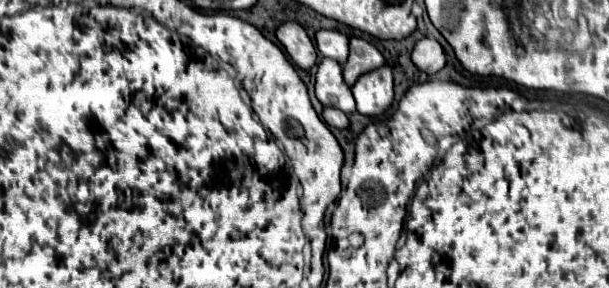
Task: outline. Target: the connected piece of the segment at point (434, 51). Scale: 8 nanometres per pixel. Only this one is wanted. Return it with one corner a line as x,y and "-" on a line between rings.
425,36
415,44
415,48
411,52
411,60
421,72
431,76
445,66
445,52
435,38

